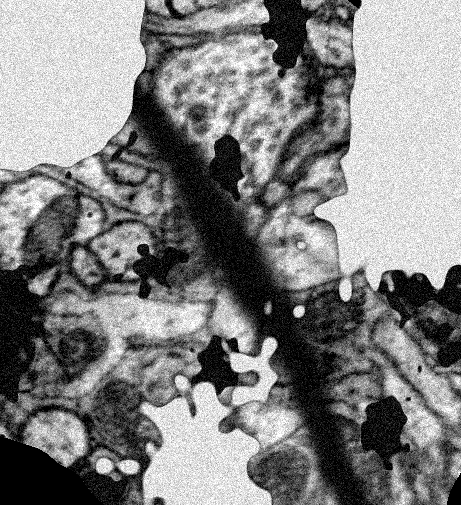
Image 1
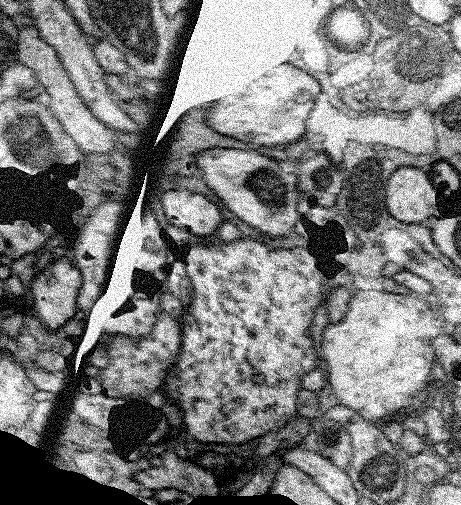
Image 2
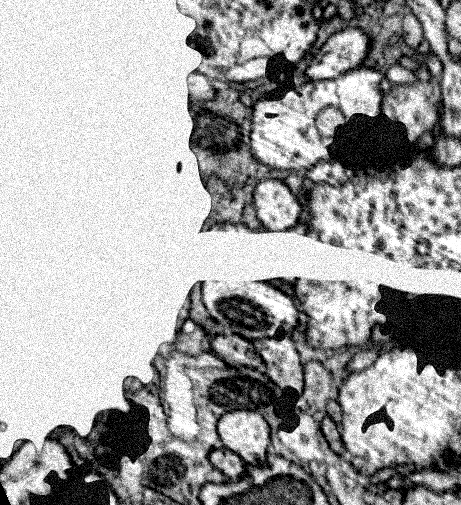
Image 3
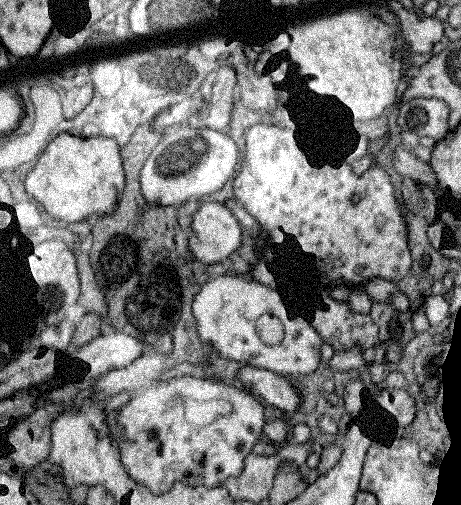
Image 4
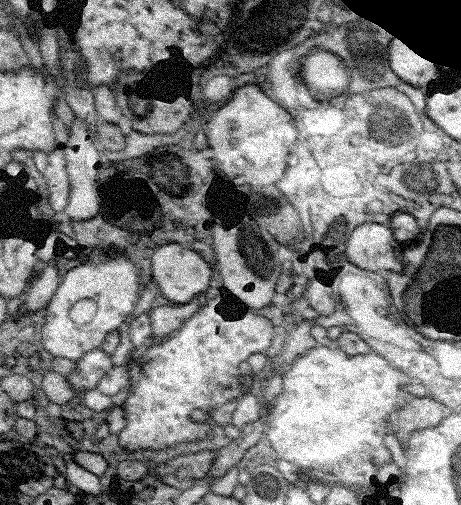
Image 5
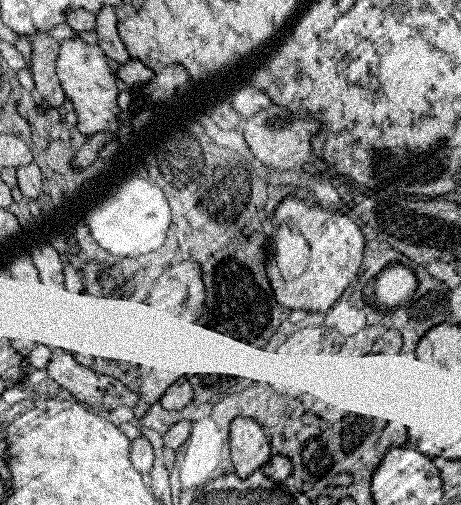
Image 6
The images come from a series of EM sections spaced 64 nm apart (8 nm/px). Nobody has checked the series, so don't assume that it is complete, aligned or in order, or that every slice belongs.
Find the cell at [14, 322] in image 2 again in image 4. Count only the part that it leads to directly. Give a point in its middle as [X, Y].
[329, 455]

